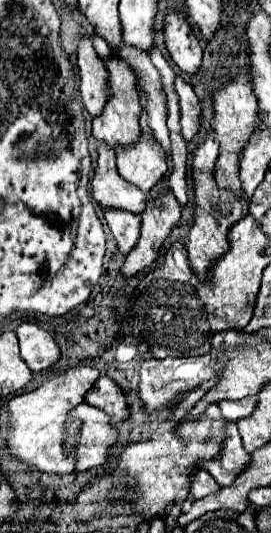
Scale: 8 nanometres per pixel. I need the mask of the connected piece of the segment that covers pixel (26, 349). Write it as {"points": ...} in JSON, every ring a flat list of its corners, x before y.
{"points":[[22,323,16,329,20,341,20,355,32,371,44,371,54,367,60,359,60,349,56,341,36,323]]}

